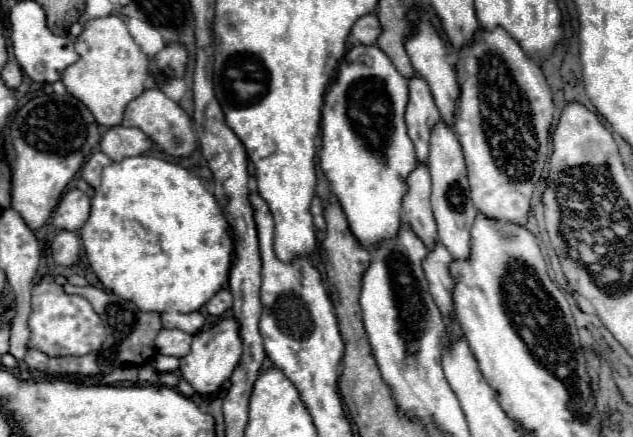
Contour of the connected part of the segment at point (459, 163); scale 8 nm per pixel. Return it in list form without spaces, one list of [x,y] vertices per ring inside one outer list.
[[[444,122],[432,128],[428,168],[432,176],[432,210],[438,224],[438,240],[446,244],[448,252],[456,260],[468,260],[470,258],[470,224],[474,224],[474,216],[478,212],[470,200],[470,186],[468,186],[468,174],[466,174],[462,148],[458,144],[454,130],[446,126]]]

